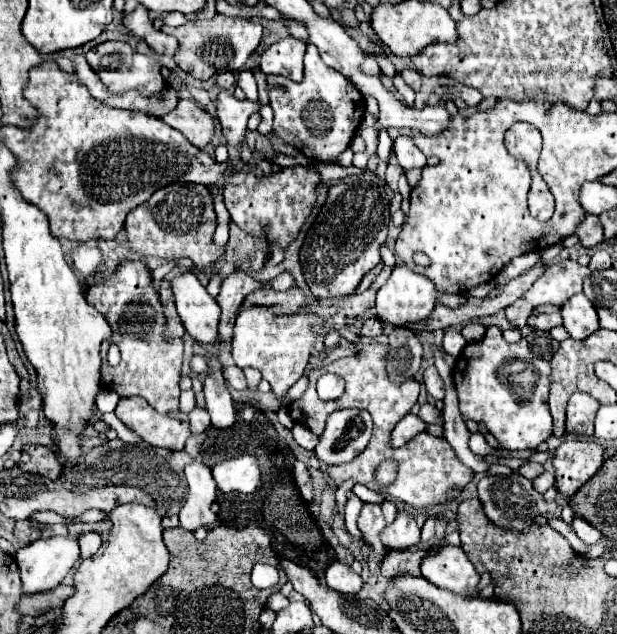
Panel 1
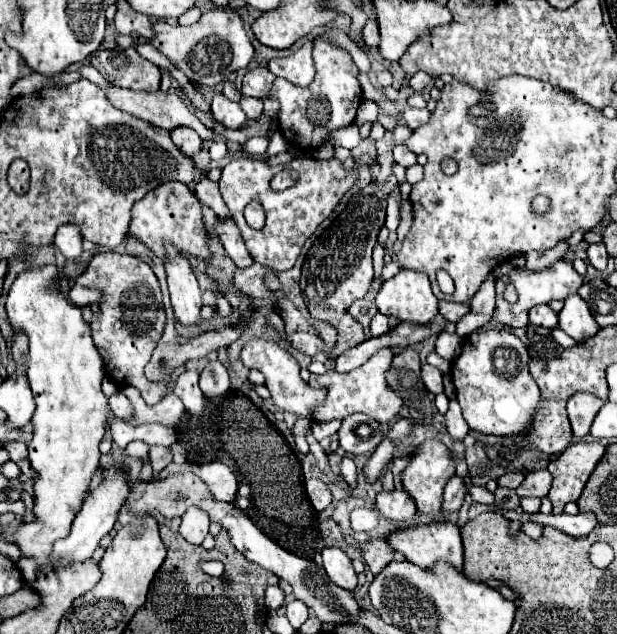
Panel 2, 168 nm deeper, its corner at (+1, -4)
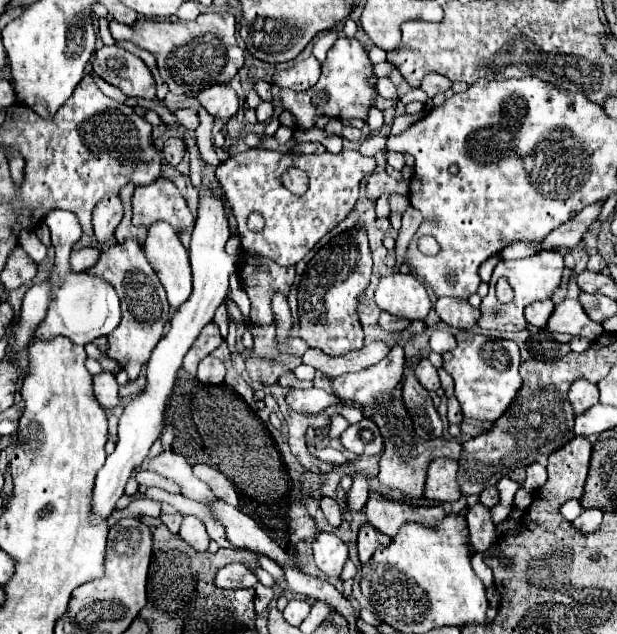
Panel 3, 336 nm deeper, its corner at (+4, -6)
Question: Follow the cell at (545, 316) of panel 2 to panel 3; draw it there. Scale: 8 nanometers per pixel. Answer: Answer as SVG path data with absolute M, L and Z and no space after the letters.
M552 299L536 301L536 303L530 303L530 305L524 309L524 317L526 317L528 325L534 325L534 327L542 329L542 327L546 325L548 317L552 315L552 309L554 309Z

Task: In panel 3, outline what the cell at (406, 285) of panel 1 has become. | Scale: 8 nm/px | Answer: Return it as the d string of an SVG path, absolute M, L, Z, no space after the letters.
M400 271L380 279L374 299L382 311L406 317L410 321L424 321L432 309L424 285L416 277Z

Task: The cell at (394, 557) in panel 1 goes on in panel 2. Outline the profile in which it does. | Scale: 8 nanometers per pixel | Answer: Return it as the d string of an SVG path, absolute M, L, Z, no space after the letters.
M371 539L367 543L361 543L361 551L363 551L363 559L367 563L367 567L373 571L373 575L381 573L381 569L385 569L385 565L389 565L391 561L403 561L403 557L385 541L381 539Z

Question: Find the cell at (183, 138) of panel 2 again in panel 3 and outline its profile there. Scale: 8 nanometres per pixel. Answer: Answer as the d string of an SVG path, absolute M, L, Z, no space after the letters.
M170 137L164 141L164 147L162 147L162 155L164 155L164 161L168 165L178 165L182 161L186 153L186 147L184 147L184 141L178 139L178 137Z

